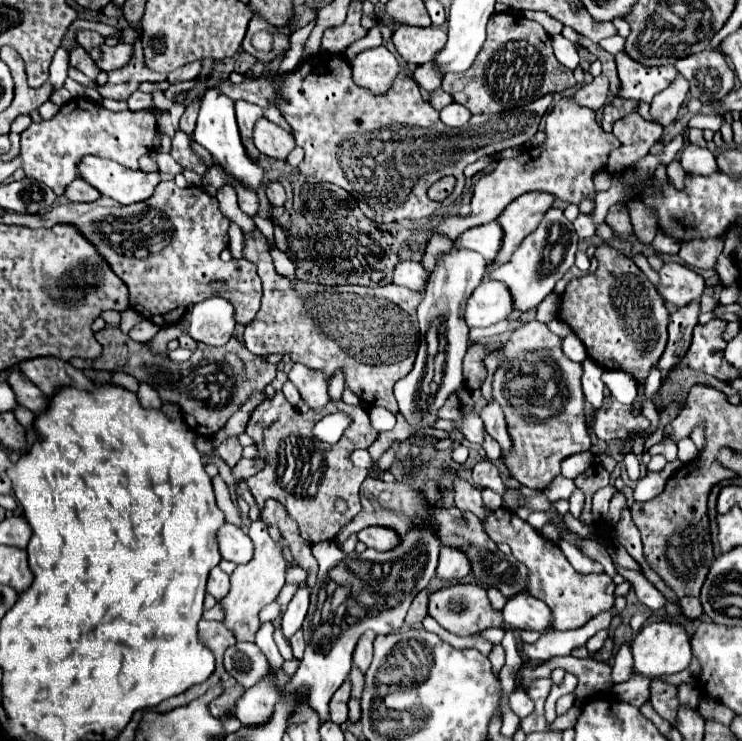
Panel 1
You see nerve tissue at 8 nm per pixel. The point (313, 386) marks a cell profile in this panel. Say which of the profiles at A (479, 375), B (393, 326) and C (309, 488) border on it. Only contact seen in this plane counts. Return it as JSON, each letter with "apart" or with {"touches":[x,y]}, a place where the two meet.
{"A":"apart","B":{"touches":[312,368]},"C":{"touches":[320,408]}}

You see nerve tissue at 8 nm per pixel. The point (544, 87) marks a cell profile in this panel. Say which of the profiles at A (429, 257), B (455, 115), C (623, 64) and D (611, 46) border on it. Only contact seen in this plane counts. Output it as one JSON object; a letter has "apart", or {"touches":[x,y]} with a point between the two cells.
{"A":"apart","B":{"touches":[464,105]},"C":"apart","D":"apart"}

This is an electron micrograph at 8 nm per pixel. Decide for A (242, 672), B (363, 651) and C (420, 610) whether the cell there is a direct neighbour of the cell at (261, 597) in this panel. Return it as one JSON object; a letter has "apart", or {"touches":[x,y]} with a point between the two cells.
{"A":{"touches":[245,641]},"B":"apart","C":"apart"}

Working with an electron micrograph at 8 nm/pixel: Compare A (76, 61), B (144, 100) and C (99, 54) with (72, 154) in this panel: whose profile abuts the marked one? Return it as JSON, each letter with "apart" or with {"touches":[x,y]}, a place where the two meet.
{"A":"apart","B":{"touches":[136,110]},"C":"apart"}

